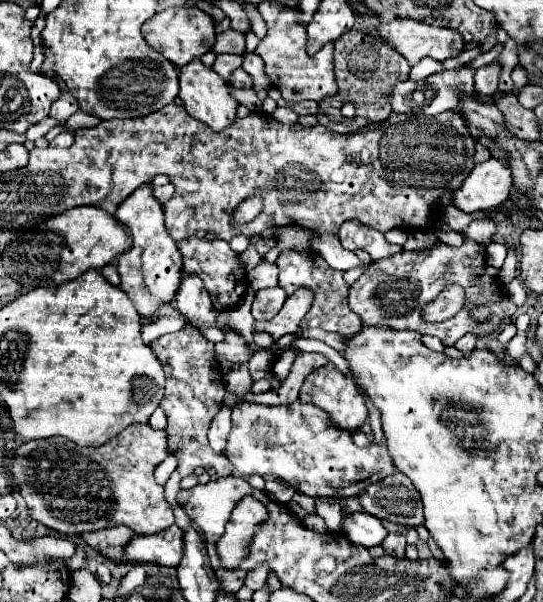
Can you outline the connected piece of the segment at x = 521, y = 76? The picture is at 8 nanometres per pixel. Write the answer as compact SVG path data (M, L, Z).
M517 67L513 73L511 73L511 79L513 80L513 89L507 94L518 95L520 90L527 84L527 79L525 79L525 73Z

